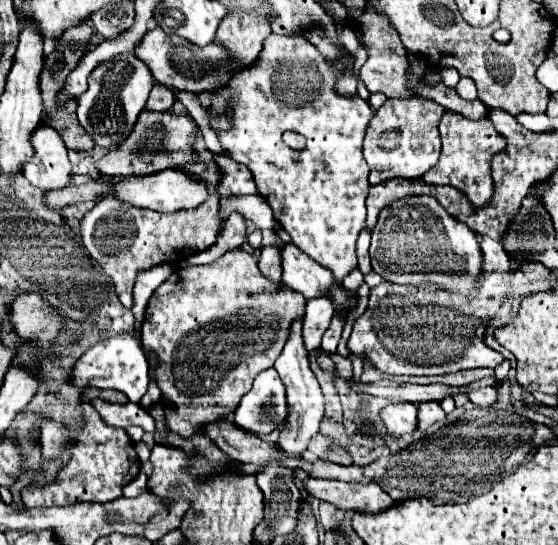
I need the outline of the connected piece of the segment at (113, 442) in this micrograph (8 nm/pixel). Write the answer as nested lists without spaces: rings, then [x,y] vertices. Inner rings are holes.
[[[87,389],[83,393],[81,401],[81,409],[85,413],[85,429],[79,435],[77,443],[67,445],[63,437],[67,437],[67,431],[53,421],[43,419],[41,421],[41,449],[45,457],[55,457],[63,447],[69,447],[73,451],[73,459],[71,463],[57,475],[57,481],[53,481],[51,485],[45,487],[25,487],[21,493],[23,505],[25,507],[49,507],[49,505],[71,505],[71,503],[83,503],[83,501],[111,501],[121,497],[121,489],[135,477],[135,473],[139,473],[141,465],[139,459],[135,455],[133,443],[127,437],[125,429],[115,429],[107,423],[103,423],[103,419],[99,417],[99,413],[91,407],[91,399],[101,397],[105,401],[111,403],[127,403],[125,395],[117,393],[117,391],[99,391],[99,389]]]

